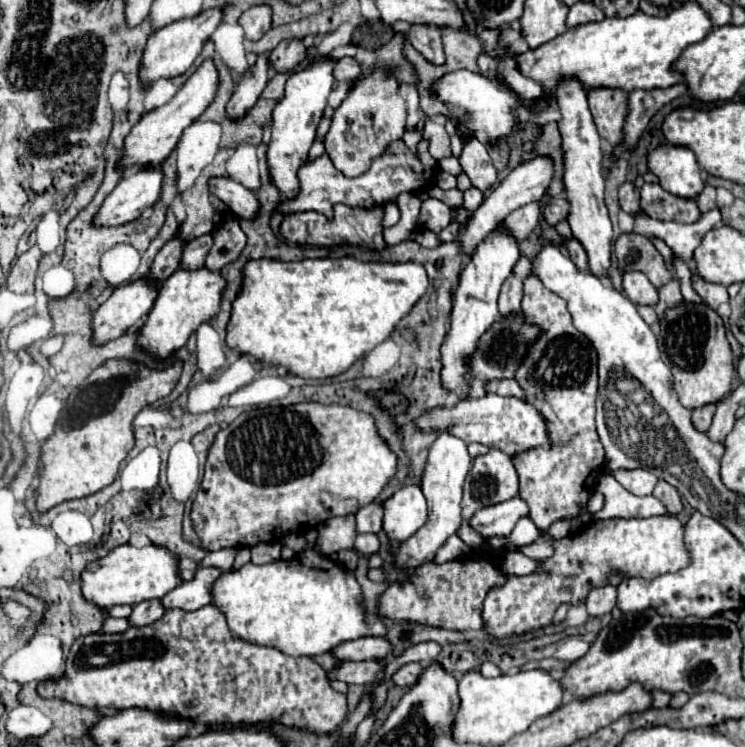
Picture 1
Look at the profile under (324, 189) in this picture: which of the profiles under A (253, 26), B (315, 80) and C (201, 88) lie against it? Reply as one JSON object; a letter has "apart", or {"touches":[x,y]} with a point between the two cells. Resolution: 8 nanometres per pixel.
{"A":"apart","B":{"touches":[298,182]},"C":"apart"}

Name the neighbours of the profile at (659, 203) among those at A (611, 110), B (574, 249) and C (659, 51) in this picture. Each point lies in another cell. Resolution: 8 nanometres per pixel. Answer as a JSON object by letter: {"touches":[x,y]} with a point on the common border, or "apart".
{"A":"apart","B":"apart","C":"apart"}

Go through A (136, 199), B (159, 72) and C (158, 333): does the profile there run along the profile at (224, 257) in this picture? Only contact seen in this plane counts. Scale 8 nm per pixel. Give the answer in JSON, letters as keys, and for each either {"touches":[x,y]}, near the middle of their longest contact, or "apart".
{"A":"apart","B":"apart","C":{"touches":[211,270]}}

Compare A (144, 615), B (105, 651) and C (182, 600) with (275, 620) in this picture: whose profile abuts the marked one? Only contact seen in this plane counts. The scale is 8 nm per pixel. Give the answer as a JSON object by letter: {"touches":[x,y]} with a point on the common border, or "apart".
{"A":"apart","B":{"touches":[255,642]},"C":{"touches":[213,587]}}

